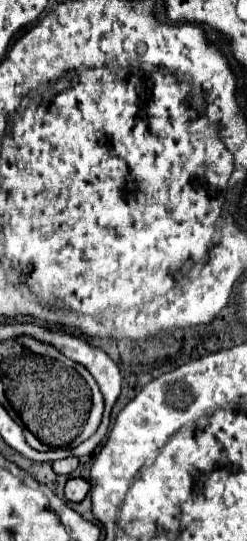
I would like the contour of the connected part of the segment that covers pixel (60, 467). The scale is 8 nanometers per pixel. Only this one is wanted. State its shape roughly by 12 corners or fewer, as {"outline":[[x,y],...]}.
{"outline":[[65,457],[53,463],[55,473],[69,475],[79,467],[77,457]]}

